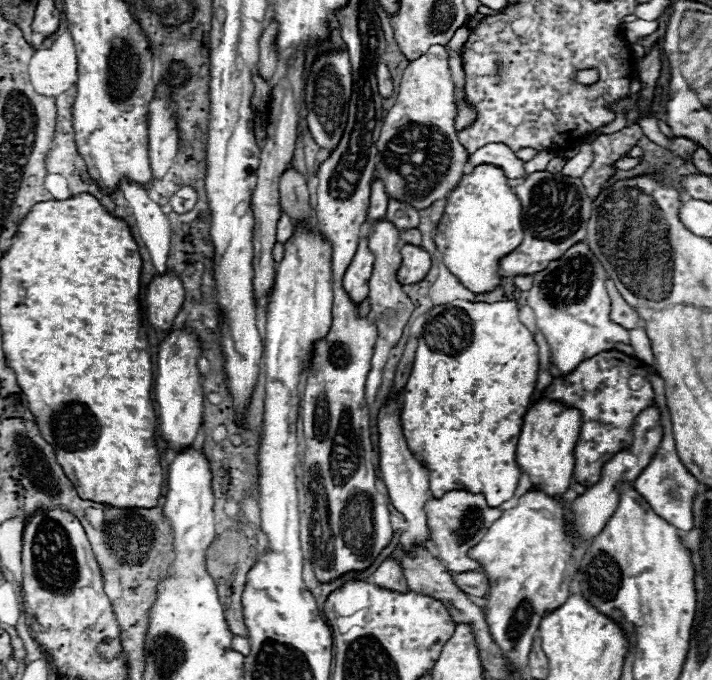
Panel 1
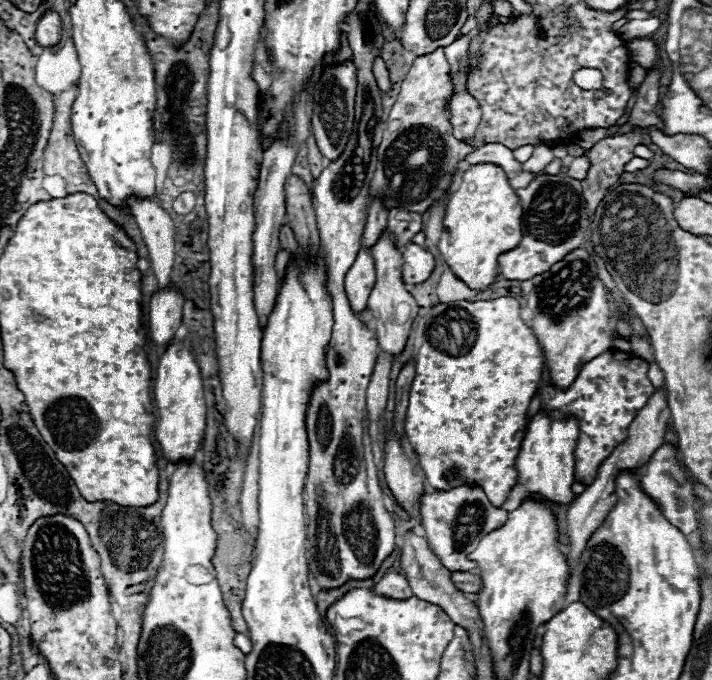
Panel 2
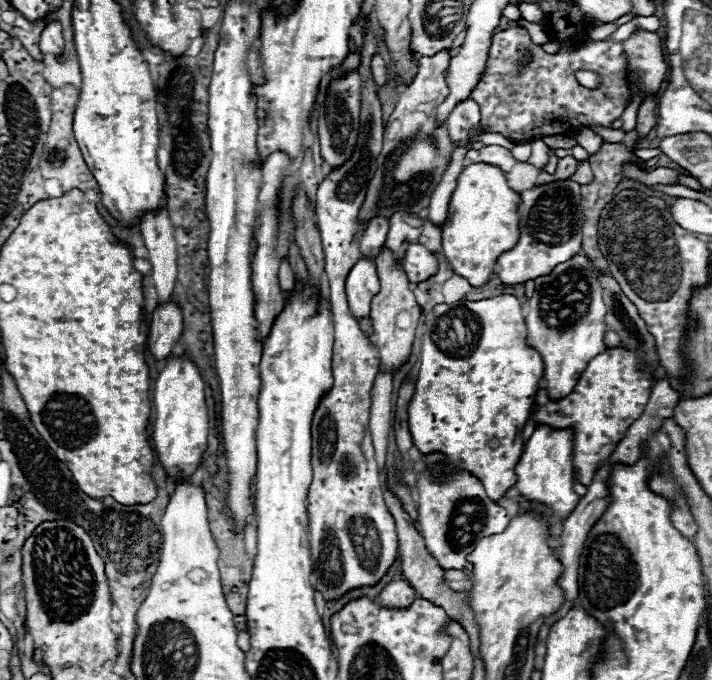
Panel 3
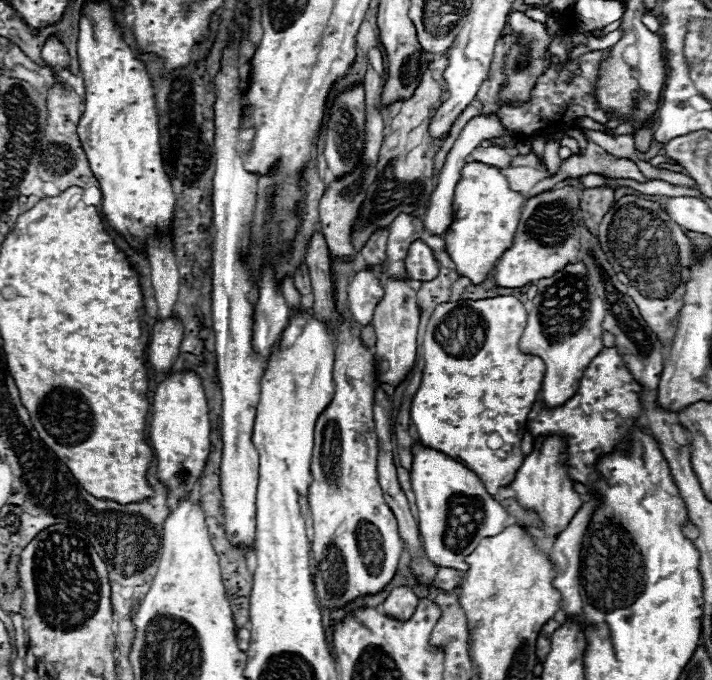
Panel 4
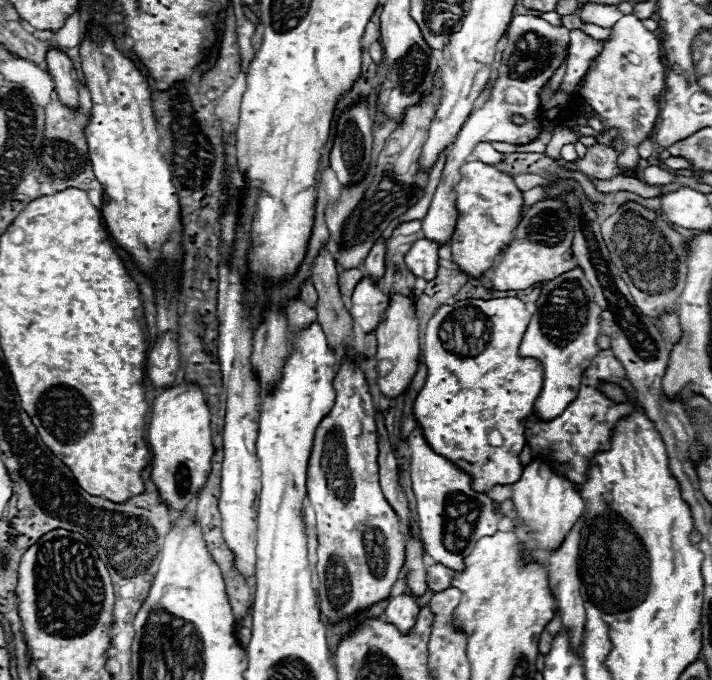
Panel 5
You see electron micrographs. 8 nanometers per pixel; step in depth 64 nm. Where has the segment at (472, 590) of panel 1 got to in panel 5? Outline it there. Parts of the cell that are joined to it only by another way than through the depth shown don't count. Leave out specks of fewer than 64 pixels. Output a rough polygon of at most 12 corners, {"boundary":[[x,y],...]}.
{"boundary":[[442,564],[428,568],[426,582],[432,592],[446,590],[454,570]]}

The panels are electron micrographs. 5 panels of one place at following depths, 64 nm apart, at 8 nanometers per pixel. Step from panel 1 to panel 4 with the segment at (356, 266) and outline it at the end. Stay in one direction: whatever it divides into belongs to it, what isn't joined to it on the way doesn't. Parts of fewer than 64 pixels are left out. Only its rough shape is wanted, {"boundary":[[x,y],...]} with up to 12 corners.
{"boundary":[[374,270],[356,272],[348,284],[348,312],[372,324],[384,288]]}

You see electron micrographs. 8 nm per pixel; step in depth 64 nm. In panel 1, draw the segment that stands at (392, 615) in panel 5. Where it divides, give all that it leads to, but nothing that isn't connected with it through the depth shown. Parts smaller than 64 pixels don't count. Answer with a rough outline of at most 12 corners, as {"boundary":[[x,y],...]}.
{"boundary":[[384,560],[374,572],[374,584],[408,592],[402,568]]}

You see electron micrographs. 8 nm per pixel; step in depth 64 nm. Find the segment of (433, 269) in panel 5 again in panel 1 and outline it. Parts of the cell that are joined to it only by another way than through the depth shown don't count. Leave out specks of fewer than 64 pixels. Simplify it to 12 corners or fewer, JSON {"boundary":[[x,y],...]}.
{"boundary":[[406,244],[398,270],[400,284],[424,280],[432,266],[430,254]]}

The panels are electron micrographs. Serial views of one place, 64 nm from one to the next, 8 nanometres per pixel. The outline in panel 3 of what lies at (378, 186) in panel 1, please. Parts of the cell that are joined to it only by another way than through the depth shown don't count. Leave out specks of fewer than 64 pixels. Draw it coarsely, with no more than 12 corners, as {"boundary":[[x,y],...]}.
{"boundary":[[374,218],[364,230],[360,254],[374,260],[386,244],[388,220]]}

